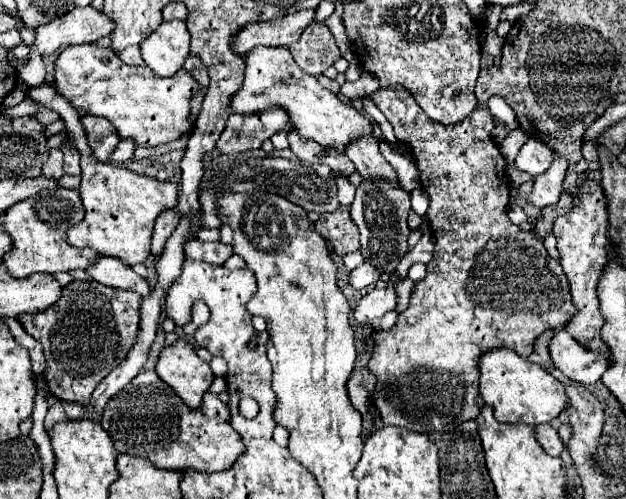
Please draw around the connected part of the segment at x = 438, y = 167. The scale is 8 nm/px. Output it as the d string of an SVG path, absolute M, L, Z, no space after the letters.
M403 86L381 88L371 98L393 126L397 140L413 152L421 184L431 198L427 218L435 240L435 254L427 264L427 276L415 284L409 308L399 314L393 328L373 334L375 348L369 370L385 386L377 388L375 406L385 424L421 432L439 444L443 432L479 416L485 402L477 388L477 360L487 350L511 348L527 358L533 352L535 340L545 330L567 326L577 308L571 302L569 280L561 264L547 254L533 230L523 232L505 214L509 206L507 160L491 138L495 124L489 110L477 106L463 122L445 126L431 120Z

